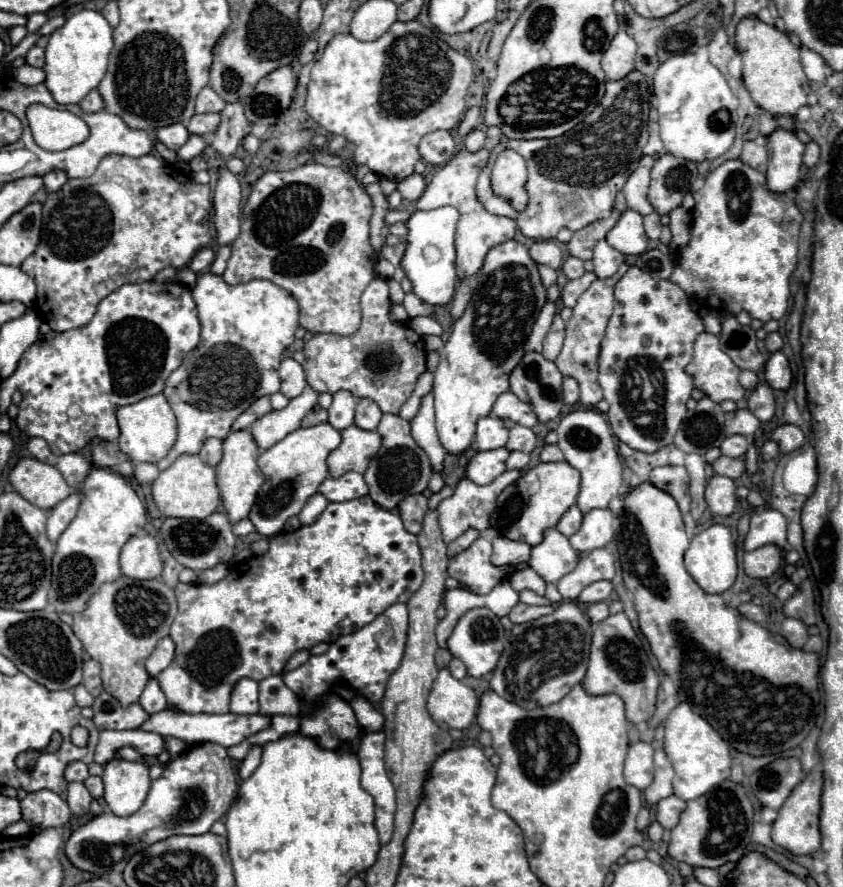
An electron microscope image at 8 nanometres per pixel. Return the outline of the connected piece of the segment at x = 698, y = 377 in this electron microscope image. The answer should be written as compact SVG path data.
M702 332L694 342L694 360L686 368L694 376L694 386L714 402L740 402L746 390L738 382L740 368L718 346L718 336Z

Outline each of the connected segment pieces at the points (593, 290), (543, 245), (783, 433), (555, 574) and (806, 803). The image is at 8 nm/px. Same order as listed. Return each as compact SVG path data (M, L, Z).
M622 264L620 270L606 280L596 278L592 282L592 286L578 298L578 304L574 306L574 314L572 318L566 322L566 340L564 340L564 348L560 352L560 356L556 358L556 366L564 376L572 376L578 380L580 384L580 402L586 408L596 408L596 404L602 400L602 388L596 380L598 376L598 350L600 350L600 340L604 336L606 324L612 316L612 302L614 302L614 284L624 276L624 272L628 270L628 264Z
M552 240L534 242L530 248L530 256L536 264L546 264L554 270L558 270L562 266L562 248L560 248L560 244L556 244Z
M782 424L772 432L772 440L780 446L782 454L790 454L804 444L804 432L794 424Z
M556 528L544 530L542 542L532 546L530 568L534 568L546 580L546 584L548 584L546 598L552 604L558 604L562 600L560 592L556 590L558 578L572 572L576 568L578 560L580 560L578 552L572 550L568 538L564 534L560 534Z
M812 770L806 774L806 778L800 782L800 786L796 786L796 790L792 790L792 794L786 798L784 806L778 810L778 818L774 820L774 828L772 828L772 840L778 846L790 850L792 854L810 854L810 856L820 850L818 820L820 820L822 786L824 786L822 772Z

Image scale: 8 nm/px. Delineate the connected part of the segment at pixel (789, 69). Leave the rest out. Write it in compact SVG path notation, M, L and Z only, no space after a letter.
M758 18L740 20L736 26L736 46L744 60L742 76L752 100L772 114L794 116L798 108L806 104L810 92L810 82L800 64L800 48L786 32L780 32L776 26Z

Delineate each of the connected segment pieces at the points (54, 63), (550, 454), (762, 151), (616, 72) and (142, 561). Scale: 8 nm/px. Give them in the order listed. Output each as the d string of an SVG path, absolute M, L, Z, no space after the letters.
M80 10L66 18L66 22L52 32L46 46L46 86L58 104L78 104L90 90L94 90L106 74L108 52L112 50L112 28L96 10Z
M544 446L540 452L540 460L542 462L560 462L564 460L564 454L558 446Z
M756 140L744 142L744 150L742 150L742 154L740 154L740 160L742 160L744 164L748 164L750 168L758 170L758 172L766 172L766 160L768 160L766 146L758 144Z
M618 32L602 58L606 78L620 80L626 74L630 74L634 70L634 56L636 56L636 42L626 32Z
M150 534L132 536L120 552L122 574L132 580L154 580L162 574L158 542Z

